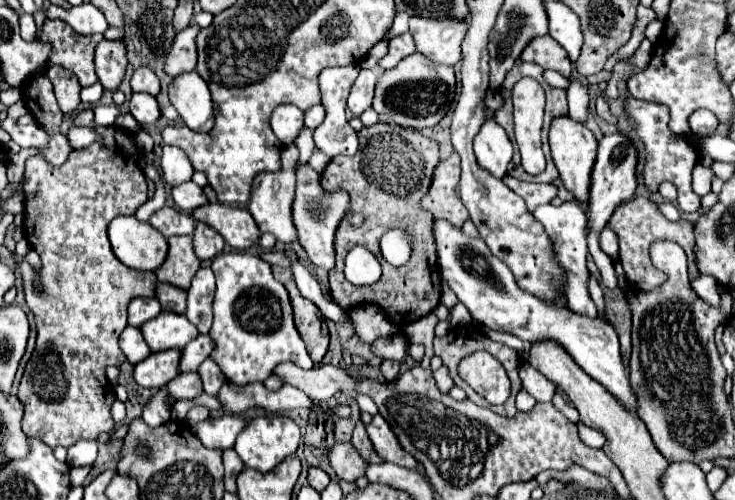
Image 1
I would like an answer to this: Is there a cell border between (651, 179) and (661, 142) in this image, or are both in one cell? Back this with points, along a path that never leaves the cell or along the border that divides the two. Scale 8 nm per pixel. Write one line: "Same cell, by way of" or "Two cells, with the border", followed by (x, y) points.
Same cell, by way of (659, 161)

